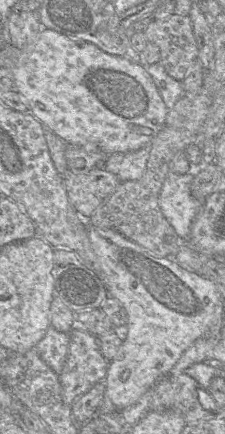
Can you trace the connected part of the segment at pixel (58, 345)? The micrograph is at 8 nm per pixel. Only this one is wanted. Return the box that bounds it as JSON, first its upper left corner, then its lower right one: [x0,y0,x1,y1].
[35,326,69,375]

